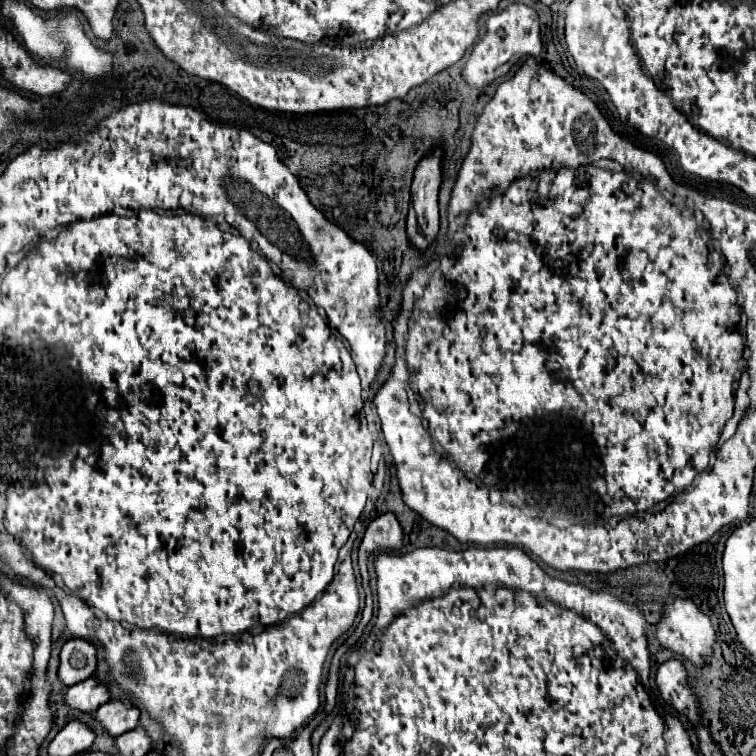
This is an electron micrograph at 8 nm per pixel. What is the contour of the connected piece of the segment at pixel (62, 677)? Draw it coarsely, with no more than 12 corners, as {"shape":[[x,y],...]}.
{"shape":[[71,638],[59,654],[59,682],[73,686],[97,666],[87,640]]}

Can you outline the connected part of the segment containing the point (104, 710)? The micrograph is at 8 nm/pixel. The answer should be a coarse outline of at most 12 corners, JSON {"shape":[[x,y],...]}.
{"shape":[[105,702],[95,720],[115,738],[137,728],[139,710],[127,702]]}

